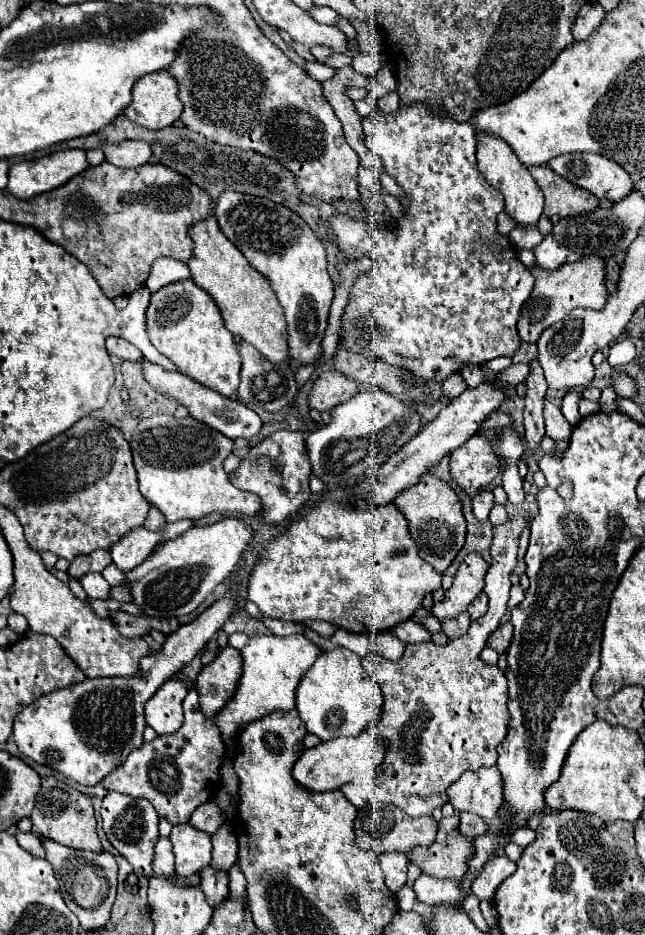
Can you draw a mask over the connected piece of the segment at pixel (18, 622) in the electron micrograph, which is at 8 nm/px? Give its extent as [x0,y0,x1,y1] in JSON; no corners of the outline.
[7,614,29,636]

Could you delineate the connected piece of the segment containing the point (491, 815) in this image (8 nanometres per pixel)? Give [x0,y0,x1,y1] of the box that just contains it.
[449,766,503,826]

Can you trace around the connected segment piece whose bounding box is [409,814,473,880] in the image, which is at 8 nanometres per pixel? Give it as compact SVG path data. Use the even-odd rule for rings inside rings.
M453 814L451 818L441 818L435 842L427 848L413 848L409 860L429 876L461 880L467 872L471 844L473 840L467 840L467 836L459 832L459 814Z

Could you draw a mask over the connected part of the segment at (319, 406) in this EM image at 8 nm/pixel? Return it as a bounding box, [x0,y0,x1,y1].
[307,370,359,412]

